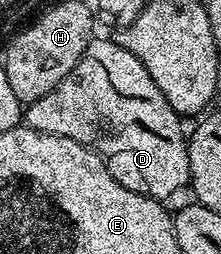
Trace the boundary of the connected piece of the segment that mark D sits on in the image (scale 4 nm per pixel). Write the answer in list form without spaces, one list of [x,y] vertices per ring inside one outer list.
[[[116,39],[90,40],[75,70],[51,94],[28,105],[23,120],[37,132],[71,138],[108,158],[113,177],[127,190],[166,198],[189,184],[189,142],[181,129],[182,117],[151,82],[143,62],[123,50]]]

